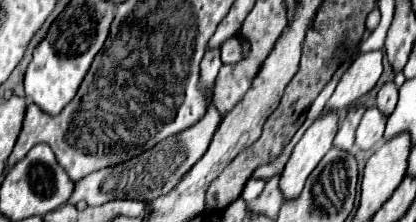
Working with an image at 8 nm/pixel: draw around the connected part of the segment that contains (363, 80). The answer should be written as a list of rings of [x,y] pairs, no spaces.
[[[371,51],[367,55],[361,55],[343,73],[343,77],[339,79],[323,111],[337,113],[341,109],[347,109],[353,101],[357,101],[359,97],[363,97],[375,87],[381,73],[383,73],[383,53],[381,51]]]

